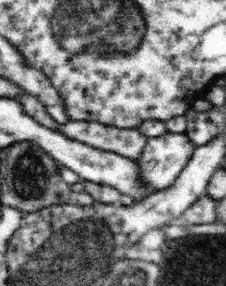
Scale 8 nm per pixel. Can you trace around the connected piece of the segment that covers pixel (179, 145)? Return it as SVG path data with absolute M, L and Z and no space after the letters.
M167 132L161 137L148 138L135 162L151 193L173 186L195 148L185 132Z

